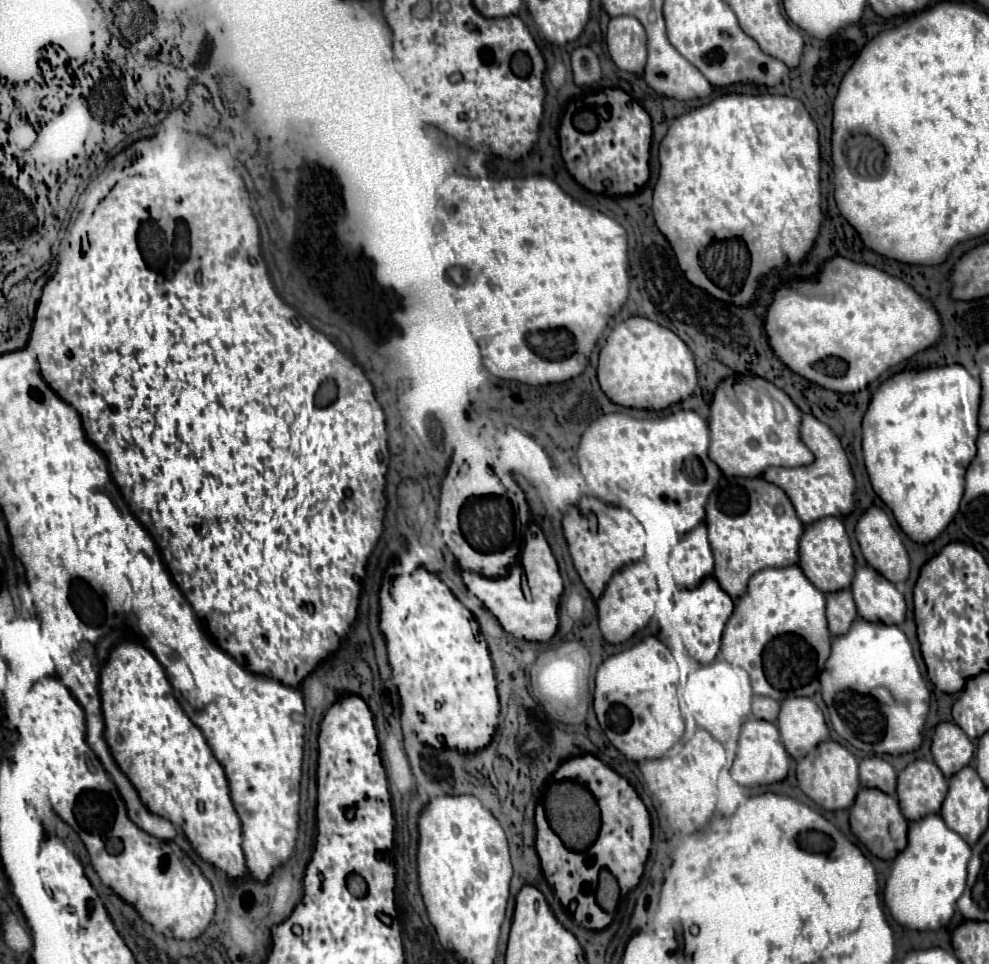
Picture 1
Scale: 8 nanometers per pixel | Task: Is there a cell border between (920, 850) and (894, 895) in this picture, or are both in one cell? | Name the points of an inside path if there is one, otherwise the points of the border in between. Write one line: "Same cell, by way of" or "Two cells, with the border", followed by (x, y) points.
Same cell, by way of (919, 864)

